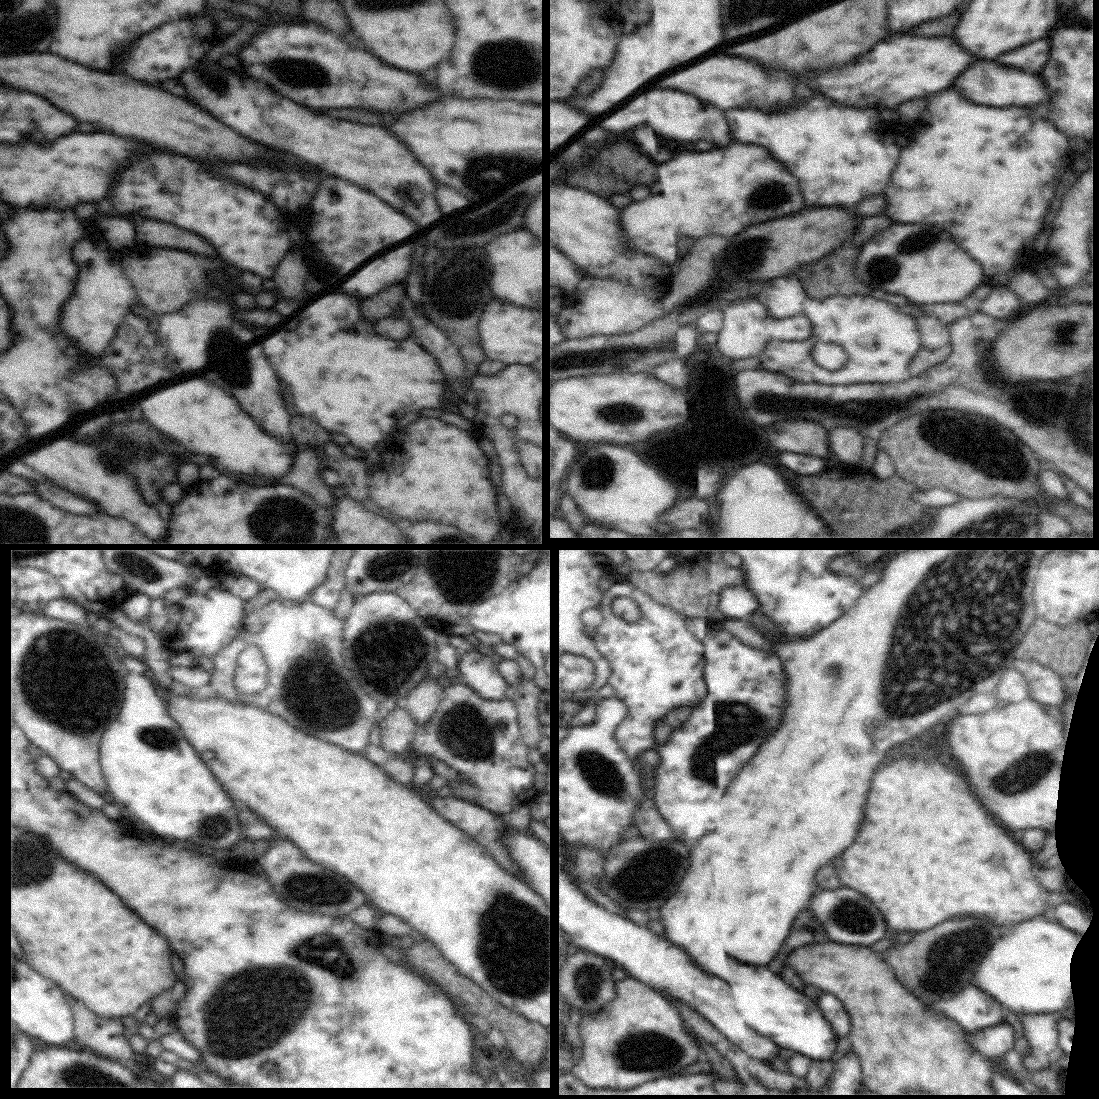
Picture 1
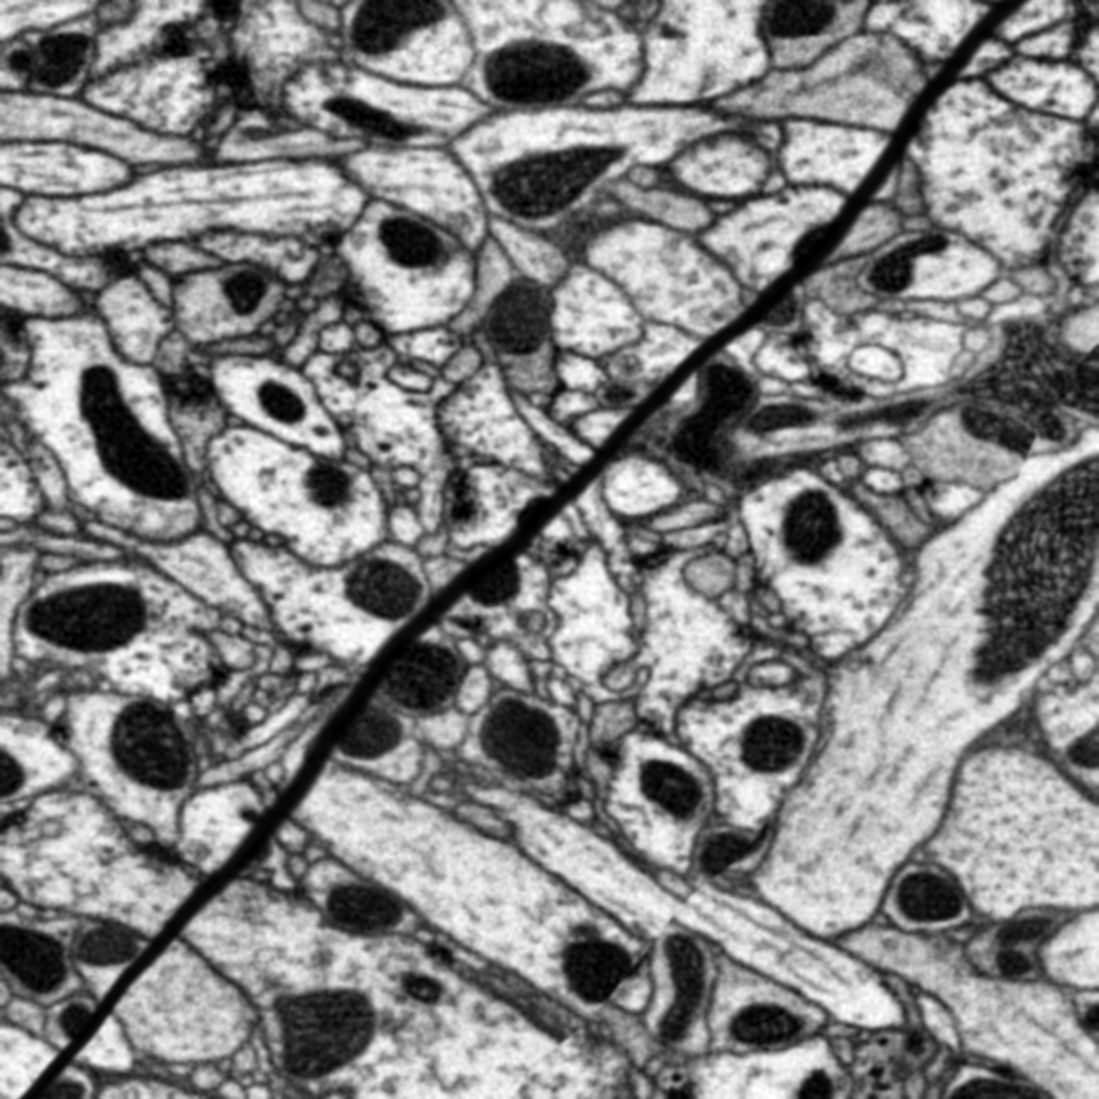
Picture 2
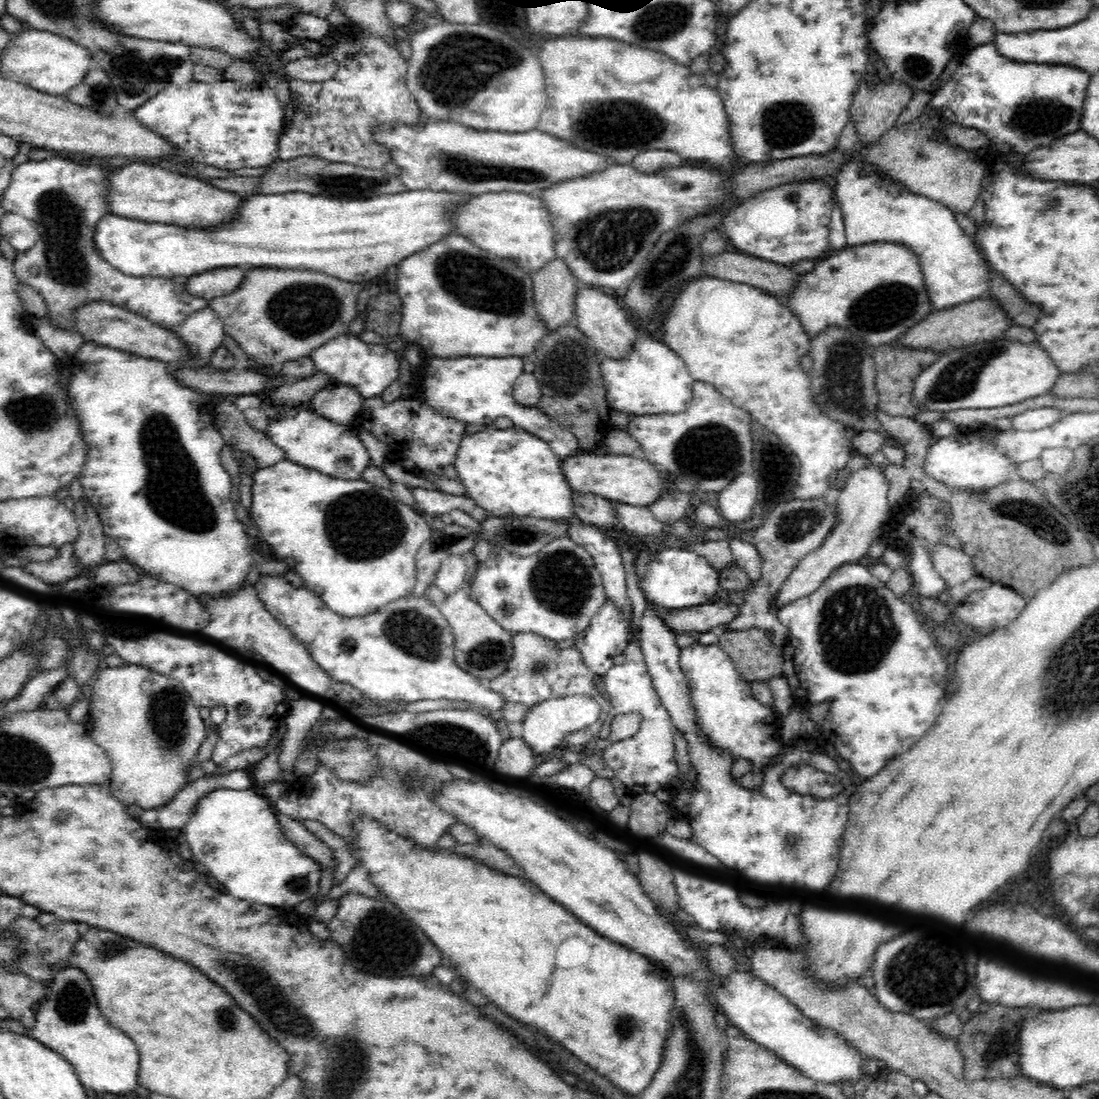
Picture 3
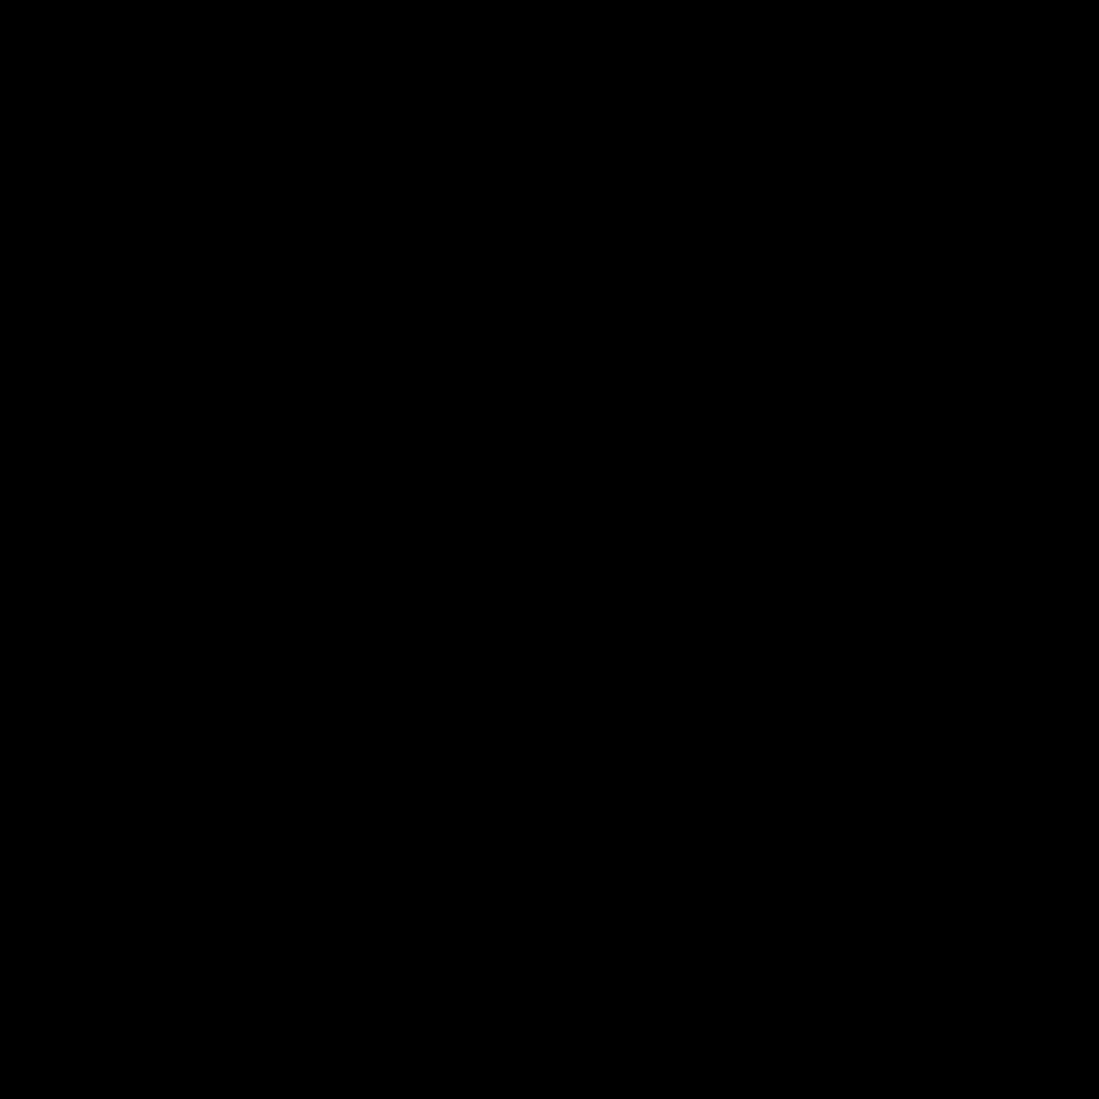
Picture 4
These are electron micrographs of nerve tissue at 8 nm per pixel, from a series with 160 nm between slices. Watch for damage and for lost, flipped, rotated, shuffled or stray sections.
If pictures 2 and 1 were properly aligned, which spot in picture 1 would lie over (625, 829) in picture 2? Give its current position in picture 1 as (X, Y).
(565, 829)

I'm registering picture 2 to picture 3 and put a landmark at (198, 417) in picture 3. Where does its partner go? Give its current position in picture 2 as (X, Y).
(150, 385)

